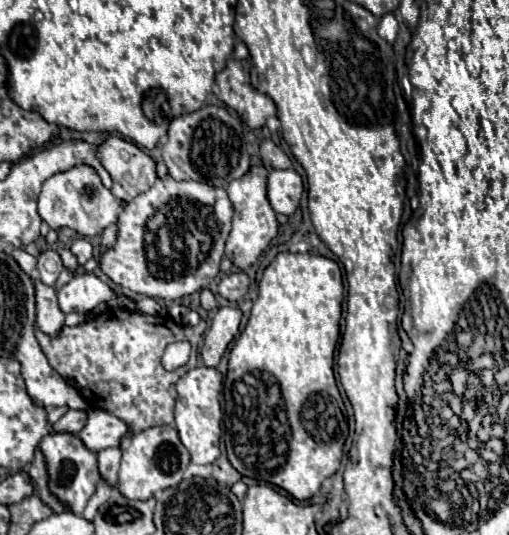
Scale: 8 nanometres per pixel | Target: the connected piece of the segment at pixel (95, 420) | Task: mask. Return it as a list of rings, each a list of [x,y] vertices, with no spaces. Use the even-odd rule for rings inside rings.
[[[88,409],[86,415],[88,415],[88,419],[84,425],[84,431],[80,429],[78,437],[82,439],[86,449],[90,449],[94,453],[108,449],[108,447],[116,447],[128,435],[126,425],[118,417],[102,411],[102,409]]]

